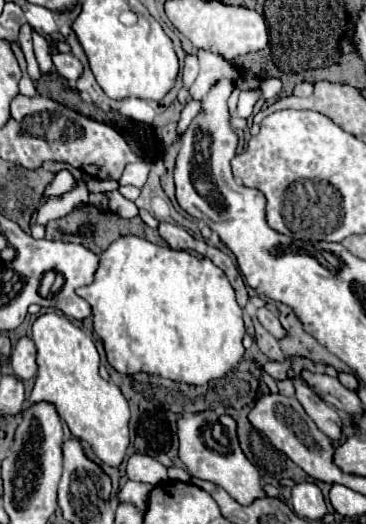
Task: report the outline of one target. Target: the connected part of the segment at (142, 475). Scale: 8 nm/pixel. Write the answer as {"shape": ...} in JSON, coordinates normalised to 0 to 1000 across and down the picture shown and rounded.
{"shape":[[[363,865],[352,872],[352,880],[347,880],[347,910],[358,918],[407,922],[418,929],[462,918],[451,887],[440,887],[429,876],[418,876],[407,868],[380,868],[380,865]]]}

